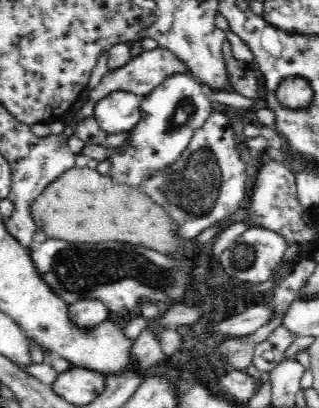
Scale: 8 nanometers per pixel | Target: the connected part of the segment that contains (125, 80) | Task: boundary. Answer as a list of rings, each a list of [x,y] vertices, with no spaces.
[[[161,47],[153,49],[153,51],[144,50],[140,55],[137,55],[137,57],[131,58],[131,61],[129,61],[124,67],[119,67],[119,69],[113,69],[105,73],[103,79],[101,79],[101,83],[99,83],[99,85],[97,85],[95,89],[92,89],[87,95],[87,106],[84,106],[83,108],[86,112],[78,111],[73,114],[73,117],[80,117],[81,119],[84,114],[93,110],[93,105],[99,101],[99,99],[107,97],[107,95],[113,91],[129,91],[135,95],[143,97],[153,88],[161,85],[167,77],[176,74],[177,72],[185,72],[185,74],[187,74],[190,71],[189,68],[187,68],[187,65],[183,64],[173,52]]]

